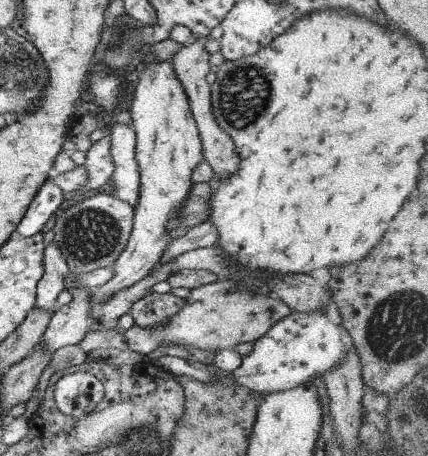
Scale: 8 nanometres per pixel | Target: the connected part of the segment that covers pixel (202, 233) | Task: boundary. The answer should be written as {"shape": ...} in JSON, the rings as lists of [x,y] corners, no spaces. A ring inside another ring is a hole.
{"shape":[[[206,219],[206,221],[189,228],[183,237],[170,240],[156,266],[161,266],[181,253],[196,248],[214,246],[218,238],[216,226]]]}

